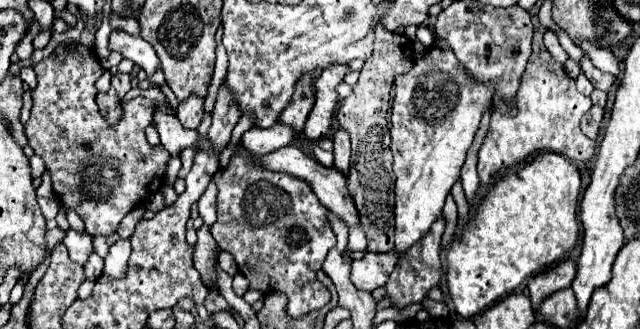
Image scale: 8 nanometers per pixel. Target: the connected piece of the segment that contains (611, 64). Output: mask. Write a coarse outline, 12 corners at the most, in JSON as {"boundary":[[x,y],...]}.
{"boundary":[[589,42],[581,48],[601,72],[617,76],[619,60],[609,50],[595,50]]}

